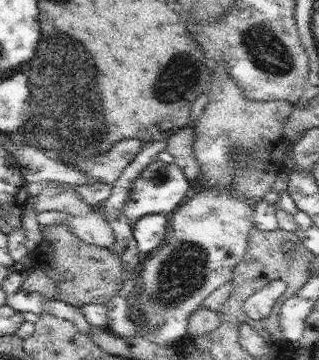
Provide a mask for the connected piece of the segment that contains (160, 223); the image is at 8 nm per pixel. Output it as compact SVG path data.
M148 214L133 225L133 236L139 251L152 251L168 236L168 217L165 214Z

